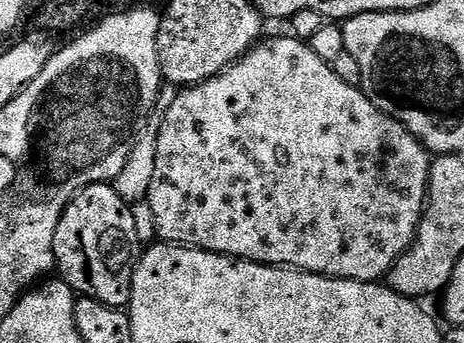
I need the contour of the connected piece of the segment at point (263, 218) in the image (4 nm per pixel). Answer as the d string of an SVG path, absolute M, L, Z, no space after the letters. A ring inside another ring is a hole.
M265 38L222 73L195 83L193 87L183 88L180 96L165 109L160 132L154 136L156 168L146 198L146 206L152 210L152 223L160 234L157 236L165 243L175 243L177 247L213 251L229 255L232 259L244 259L247 263L264 263L267 267L309 271L315 275L326 275L329 279L349 279L359 283L383 280L398 257L402 257L402 253L406 253L416 240L416 230L424 216L428 198L430 153L401 123L379 111L359 87L346 85L331 63L322 61L322 57L318 57L305 40L287 38Z

